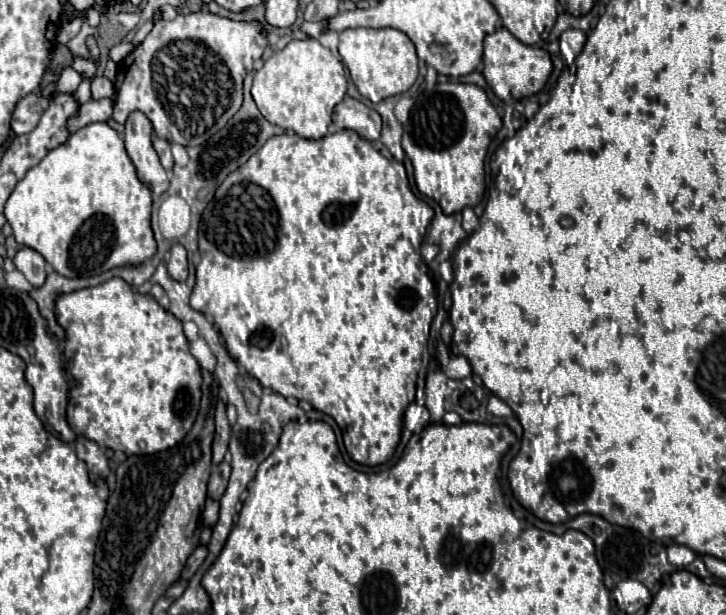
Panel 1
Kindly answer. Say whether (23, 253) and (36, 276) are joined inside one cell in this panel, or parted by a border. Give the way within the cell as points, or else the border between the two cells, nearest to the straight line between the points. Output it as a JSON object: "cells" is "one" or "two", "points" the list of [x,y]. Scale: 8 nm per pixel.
{"cells":"one","points":[[27,266]]}

